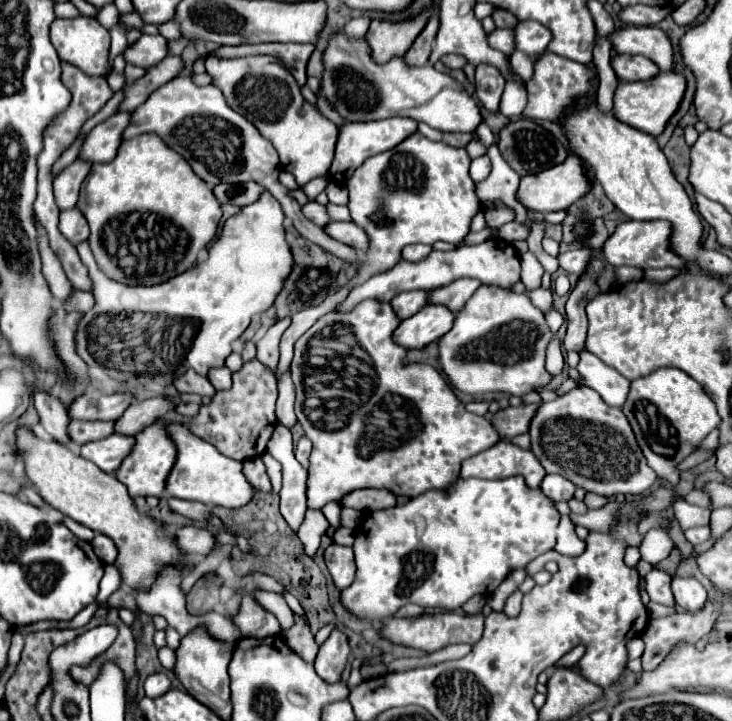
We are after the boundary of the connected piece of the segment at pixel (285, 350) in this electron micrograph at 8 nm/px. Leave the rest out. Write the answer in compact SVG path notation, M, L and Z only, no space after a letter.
M342 290L342 294L336 294L334 298L330 298L330 302L322 302L322 306L310 308L310 310L302 310L298 314L292 316L292 324L286 328L286 332L282 334L282 342L280 342L280 364L276 374L282 374L284 370L290 368L292 362L292 348L298 336L302 336L320 316L328 314L330 310L334 310L334 306L338 306L338 302L346 296L348 290Z

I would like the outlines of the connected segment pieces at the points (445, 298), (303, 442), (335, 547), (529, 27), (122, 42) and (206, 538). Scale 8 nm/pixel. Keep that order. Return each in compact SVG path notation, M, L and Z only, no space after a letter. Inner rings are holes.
M462 278L458 282L452 282L450 286L442 286L428 292L428 304L442 302L450 306L452 312L460 312L464 304L470 300L470 296L476 292L480 282L474 282L472 278Z
M302 436L300 440L298 440L298 444L296 444L296 460L304 466L304 468L308 468L308 458L310 458L310 450L312 450L312 442L306 438L306 436Z
M332 542L324 552L324 560L326 560L328 572L330 572L336 588L344 590L346 586L350 586L350 582L354 580L354 574L356 574L352 548Z
M518 22L514 30L516 30L516 48L530 56L544 52L548 42L552 40L550 30L538 22Z
M115 27L112 30L110 30L111 35L111 44L110 44L110 64L113 64L114 58L123 52L123 50L129 45L125 28L123 27Z
M184 526L176 534L176 542L178 542L178 548L184 554L206 558L216 546L216 534L212 530L208 530L208 528Z

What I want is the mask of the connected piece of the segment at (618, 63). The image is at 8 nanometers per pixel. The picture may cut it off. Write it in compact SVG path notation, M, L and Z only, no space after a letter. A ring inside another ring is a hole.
M620 54L612 60L612 68L616 72L616 76L624 82L632 82L632 80L650 80L654 76L658 76L660 68L644 58L644 56L630 56L630 54Z

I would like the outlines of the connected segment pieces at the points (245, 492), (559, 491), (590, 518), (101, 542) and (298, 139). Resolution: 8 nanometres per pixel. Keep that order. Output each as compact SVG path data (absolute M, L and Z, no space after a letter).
M170 424L168 430L178 446L176 466L170 472L168 482L166 482L168 496L182 498L182 500L196 500L202 504L224 506L224 508L240 508L252 500L256 490L244 476L242 462L220 454L218 450L214 450L214 446L210 442L194 436L190 430L186 430L180 424Z
M546 474L542 484L540 484L540 490L554 502L558 500L570 500L574 496L574 490L576 486L572 482L566 482L566 478L562 476L556 476L556 474Z
M610 502L600 510L588 510L586 514L578 516L574 512L570 512L570 520L574 526L584 526L588 530L596 530L596 532L610 532L614 522L616 522L616 512L622 508L622 504L618 502Z
M96 534L91 542L94 552L104 564L112 564L116 558L116 546L103 534Z
M208 56L206 58L206 70L214 78L214 84L222 90L228 106L232 110L236 110L238 114L242 114L246 120L250 120L260 130L260 134L274 144L274 148L280 154L282 168L286 172L294 174L296 182L300 186L304 186L312 178L328 174L332 158L334 158L336 136L338 136L336 124L330 122L328 118L324 118L318 110L314 110L304 100L304 96L300 94L300 88L296 84L296 80L290 74L290 70L286 70L286 66L282 66L282 62L278 62L278 58L274 58L274 56L244 56L244 58Z

